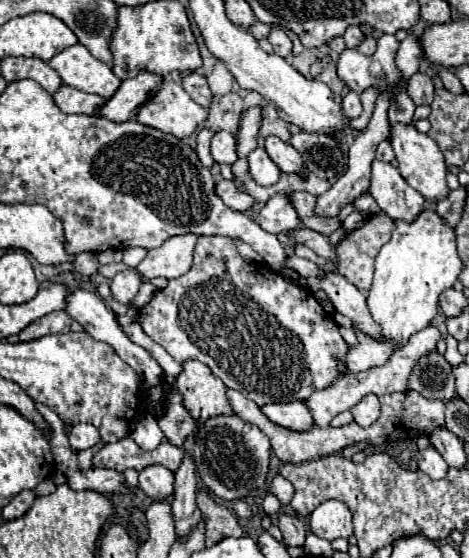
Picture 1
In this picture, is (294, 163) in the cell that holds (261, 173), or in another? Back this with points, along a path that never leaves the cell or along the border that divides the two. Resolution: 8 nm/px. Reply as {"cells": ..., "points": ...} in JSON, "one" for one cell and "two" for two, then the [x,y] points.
{"cells":"two","points":[[261,142],[264,146],[264,149],[266,149],[266,151],[268,152],[270,159],[272,159],[272,161],[281,169],[281,172]]}

